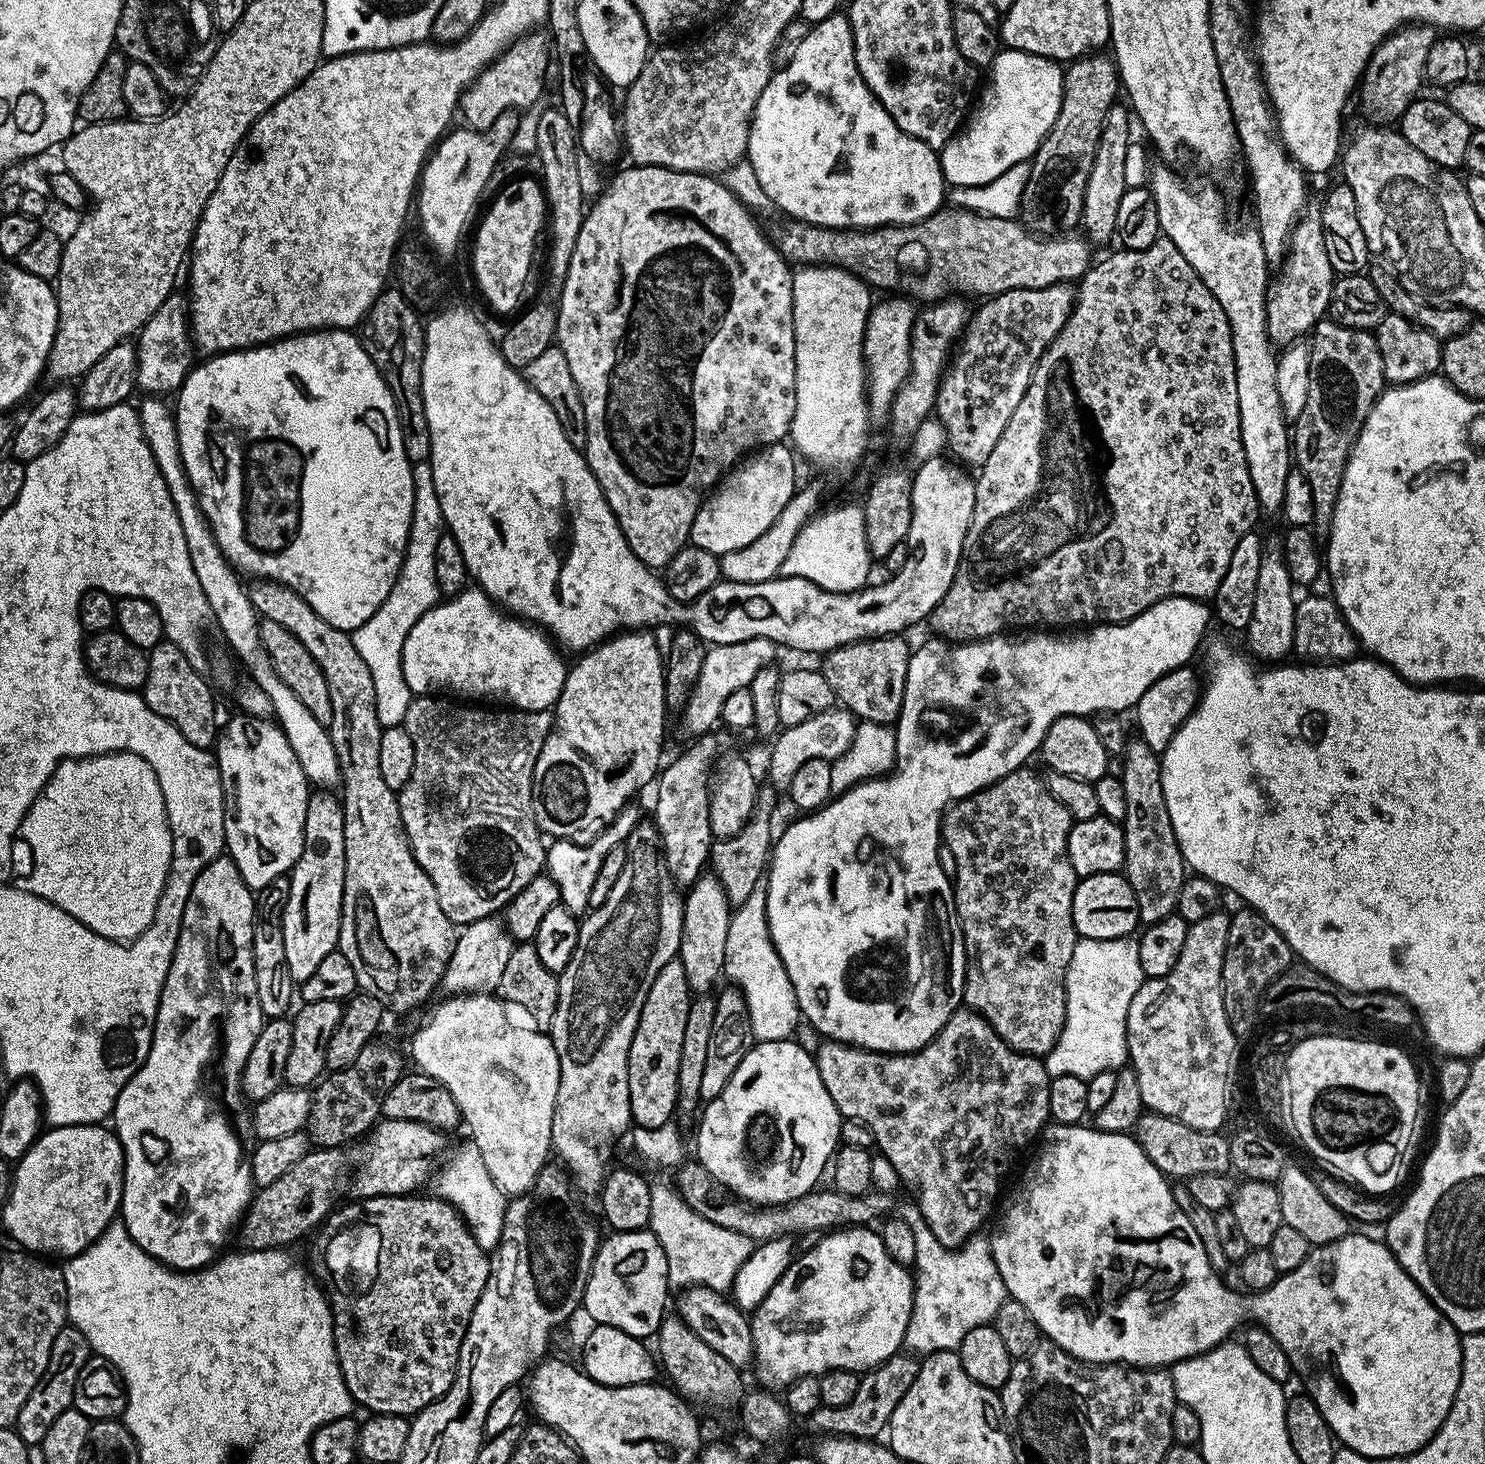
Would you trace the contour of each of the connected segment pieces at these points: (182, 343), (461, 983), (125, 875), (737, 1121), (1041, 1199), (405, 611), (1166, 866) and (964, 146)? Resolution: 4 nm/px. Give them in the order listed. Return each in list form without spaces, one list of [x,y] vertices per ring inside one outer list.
[[[172,291],[154,310],[154,314],[144,323],[134,340],[136,349],[136,383],[135,387],[144,391],[144,394],[175,393],[184,383],[185,376],[193,367],[192,352],[194,345],[190,335],[190,301],[187,295],[179,291]]]
[[[495,915],[487,916],[481,920],[473,920],[465,923],[465,928],[459,929],[456,937],[456,949],[452,951],[450,962],[444,971],[442,988],[448,994],[492,994],[497,991],[502,974],[505,973],[506,962],[514,947],[514,941],[508,929],[504,927],[503,919]]]
[[[109,752],[98,756],[69,758],[56,765],[55,771],[49,775],[42,794],[34,802],[34,810],[26,820],[26,836],[36,852],[36,874],[30,880],[30,886],[43,900],[50,901],[80,922],[94,930],[99,936],[117,942],[131,942],[148,929],[157,912],[158,898],[165,888],[165,878],[168,876],[169,864],[173,856],[173,840],[169,830],[169,820],[166,818],[165,799],[158,784],[157,775],[144,758],[133,752]]]
[[[792,1038],[753,1043],[742,1062],[738,1062],[738,1070],[726,1082],[722,1094],[707,1101],[703,1112],[696,1132],[695,1159],[735,1196],[757,1206],[785,1204],[813,1191],[841,1143],[842,1117],[834,1106],[834,1098],[822,1086],[813,1053]]]
[[[1055,1122],[1045,1127],[1039,1141],[1040,1153],[1029,1162],[1028,1169],[1021,1174],[1016,1197],[1009,1202],[1008,1209],[1000,1220],[1000,1229],[994,1234],[991,1233],[993,1258],[1005,1283],[1007,1295],[1022,1302],[1022,1306],[1026,1306],[1026,1310],[1034,1314],[1034,1322],[1038,1322],[1041,1333],[1047,1339],[1053,1340],[1071,1356],[1087,1360],[1092,1366],[1121,1363],[1125,1366],[1156,1370],[1161,1366],[1177,1364],[1179,1360],[1200,1356],[1203,1352],[1209,1352],[1211,1348],[1225,1343],[1231,1337],[1228,1335],[1243,1322],[1244,1315],[1248,1312],[1248,1304],[1244,1300],[1236,1300],[1233,1304],[1224,1301],[1228,1296],[1228,1288],[1220,1281],[1221,1273],[1212,1267],[1206,1254],[1206,1246],[1202,1246],[1202,1238],[1198,1238],[1194,1226],[1190,1226],[1190,1218],[1182,1214],[1172,1193],[1169,1177],[1156,1169],[1154,1162],[1150,1162],[1148,1155],[1140,1148],[1140,1141],[1131,1135],[1084,1127]]]
[[[417,471],[414,483],[416,493],[413,496],[412,527],[408,530],[407,555],[405,555],[398,577],[398,587],[389,594],[388,599],[377,610],[373,624],[366,623],[351,633],[352,640],[357,646],[373,644],[374,647],[380,648],[388,643],[392,643],[393,646],[403,644],[408,629],[433,607],[432,592],[434,593],[436,570],[433,557],[435,557],[436,547],[442,535],[440,527],[445,527],[446,524],[446,510],[440,504],[440,495],[436,493],[431,471]]]
[[[1132,738],[1123,750],[1123,760],[1124,765],[1118,769],[1122,790],[1126,790],[1122,872],[1134,890],[1140,924],[1147,926],[1175,913],[1186,879],[1186,865],[1170,822],[1170,810],[1166,810],[1166,772],[1161,757],[1144,740]]]
[[[1009,48],[1000,51],[994,58],[987,76],[988,85],[985,88],[983,85],[978,96],[978,103],[966,127],[953,136],[938,152],[945,181],[952,188],[981,187],[986,183],[994,182],[998,174],[1006,174],[1010,166],[1031,161],[1040,149],[1040,143],[1046,138],[1046,134],[1050,134],[1058,118],[1058,110],[1062,106],[1064,68],[1055,60],[1047,60],[1044,56],[1035,56],[1029,52],[1019,52]]]

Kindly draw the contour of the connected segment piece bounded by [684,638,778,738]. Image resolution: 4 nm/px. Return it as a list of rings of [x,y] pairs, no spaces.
[[[754,638],[737,644],[714,644],[707,649],[708,653],[702,656],[704,665],[700,676],[692,685],[692,691],[686,697],[688,705],[684,708],[684,728],[692,735],[699,738],[713,731],[716,720],[721,719],[726,698],[739,688],[748,688],[754,674],[758,670],[773,663],[778,652],[777,645],[766,638]]]

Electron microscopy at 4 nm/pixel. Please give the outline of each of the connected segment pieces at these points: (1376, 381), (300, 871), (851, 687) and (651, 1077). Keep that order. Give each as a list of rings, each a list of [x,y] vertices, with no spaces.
[[[1331,318],[1319,320],[1310,333],[1310,390],[1306,406],[1294,421],[1290,444],[1299,471],[1312,484],[1312,495],[1325,506],[1334,500],[1334,489],[1341,479],[1356,435],[1370,410],[1384,391],[1382,354],[1371,331],[1363,326],[1342,326]]]
[[[332,790],[309,795],[304,823],[304,849],[290,873],[290,894],[282,918],[286,942],[286,966],[293,981],[302,982],[314,974],[326,954],[337,951],[342,926],[342,898],[346,878],[344,805]]]
[[[900,634],[882,636],[871,640],[858,640],[855,644],[845,644],[843,648],[836,648],[823,657],[822,671],[826,682],[830,682],[830,690],[836,692],[836,699],[847,708],[853,716],[860,720],[869,720],[879,724],[895,725],[900,716],[900,707],[904,701],[906,690],[906,670],[910,647]]]
[[[679,958],[666,962],[666,966],[658,970],[658,978],[650,982],[650,994],[646,994],[646,1002],[642,1002],[638,1026],[634,1030],[634,1038],[630,1042],[628,1051],[630,1110],[633,1121],[639,1127],[662,1126],[673,1119],[672,1115],[677,1115],[678,1058],[682,1058],[682,1034],[686,1031],[686,1014],[690,1014],[693,999],[692,987],[686,982],[686,970],[682,970],[682,962]]]

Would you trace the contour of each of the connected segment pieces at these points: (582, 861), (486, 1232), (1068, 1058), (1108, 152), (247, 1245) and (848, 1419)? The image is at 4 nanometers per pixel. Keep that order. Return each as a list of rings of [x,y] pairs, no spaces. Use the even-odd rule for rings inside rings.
[[[635,806],[621,810],[601,832],[591,837],[589,844],[576,844],[572,838],[556,838],[546,848],[546,875],[558,886],[560,903],[566,905],[571,912],[584,914],[589,911],[590,889],[594,887],[594,878],[598,878],[598,870],[610,850],[614,846],[624,844],[628,835],[633,832],[637,824],[641,823],[642,816]]]
[[[465,1142],[452,1157],[449,1155],[443,1167],[435,1173],[435,1195],[458,1209],[467,1221],[468,1228],[474,1234],[478,1246],[487,1249],[491,1245],[491,1240],[492,1243],[493,1241],[499,1242],[502,1238],[506,1197],[502,1190],[494,1188],[494,1178],[482,1174],[482,1165],[479,1159],[474,1158],[476,1155],[476,1145],[471,1142]],[[490,1194],[492,1197],[488,1197]]]
[[[1077,939],[1070,958],[1066,990],[1064,1029],[1058,1042],[1043,1057],[1049,1077],[1074,1074],[1088,1080],[1099,1072],[1111,1072],[1125,1067],[1128,1060],[1128,1011],[1134,994],[1138,994],[1146,977],[1138,962],[1136,940]]]
[[[1122,104],[1113,105],[1108,111],[1102,138],[1099,139],[1098,150],[1095,152],[1081,216],[1081,225],[1086,228],[1085,235],[1093,245],[1104,244],[1115,237],[1119,203],[1129,185],[1126,180],[1126,166],[1130,163],[1130,122],[1132,123],[1132,116],[1129,109]]]
[[[313,1147],[305,1156],[299,1158],[276,1182],[270,1186],[259,1189],[249,1200],[247,1208],[240,1217],[238,1233],[240,1232],[239,1247],[244,1250],[261,1252],[271,1248],[287,1249],[288,1244],[300,1240],[308,1231],[315,1229],[324,1223],[326,1217],[337,1207],[339,1198],[343,1192],[347,1193],[350,1188],[350,1177],[353,1165],[348,1164],[347,1151],[344,1148],[318,1148]]]
[[[897,1354],[891,1356],[884,1364],[877,1368],[865,1371],[860,1377],[858,1394],[854,1394],[854,1402],[846,1406],[834,1406],[833,1408],[821,1407],[814,1410],[812,1416],[807,1417],[806,1424],[809,1424],[814,1431],[820,1432],[821,1437],[826,1436],[853,1436],[859,1440],[872,1440],[885,1431],[894,1414],[894,1406],[902,1402],[906,1390],[914,1386],[914,1378],[918,1378],[920,1360],[912,1354]]]

